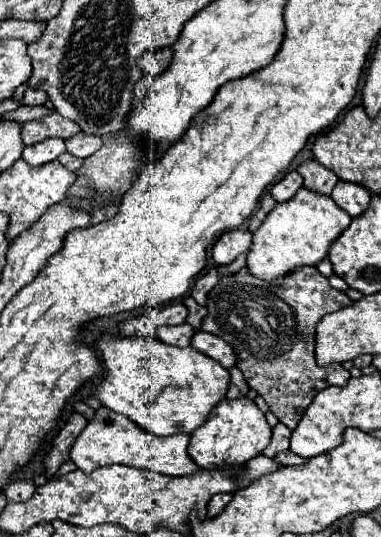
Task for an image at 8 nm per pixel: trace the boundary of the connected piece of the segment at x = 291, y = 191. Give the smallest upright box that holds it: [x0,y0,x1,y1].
[269,171,303,203]

